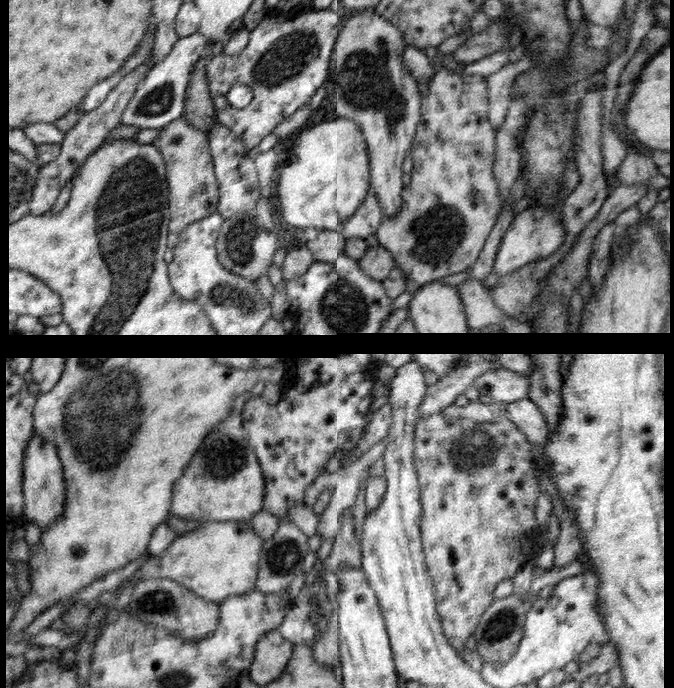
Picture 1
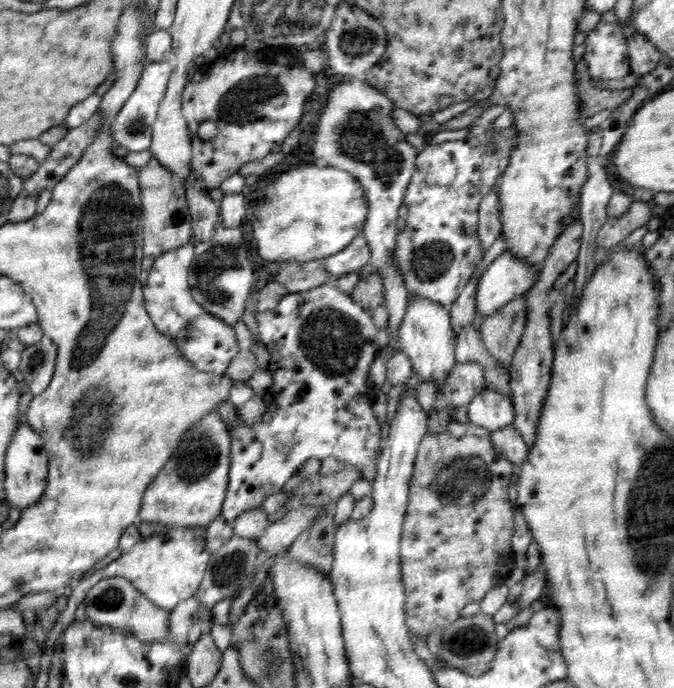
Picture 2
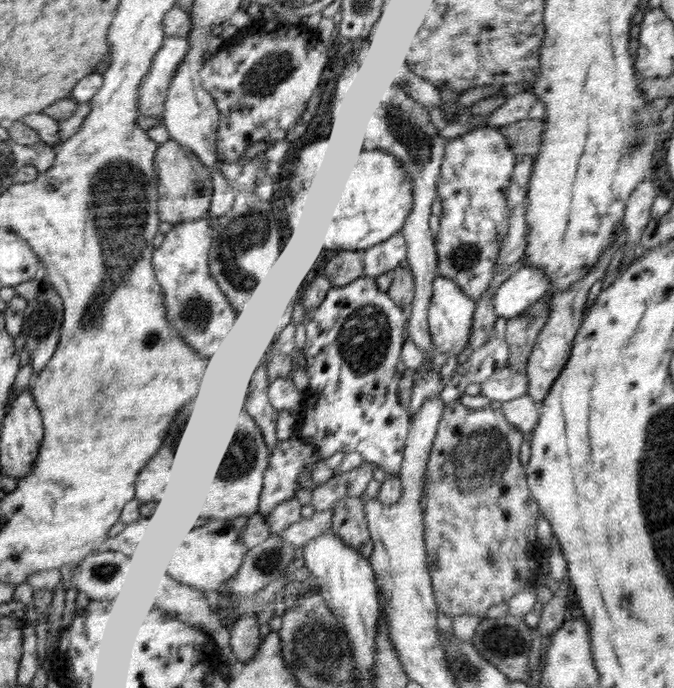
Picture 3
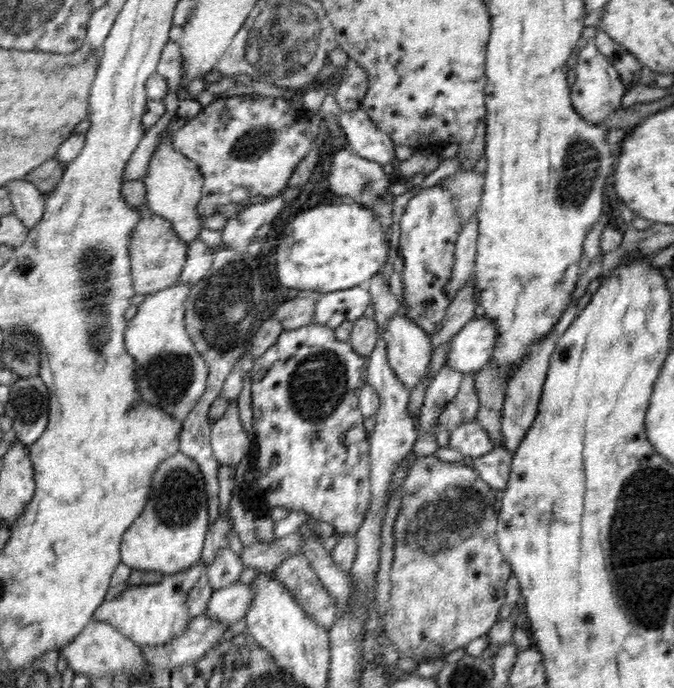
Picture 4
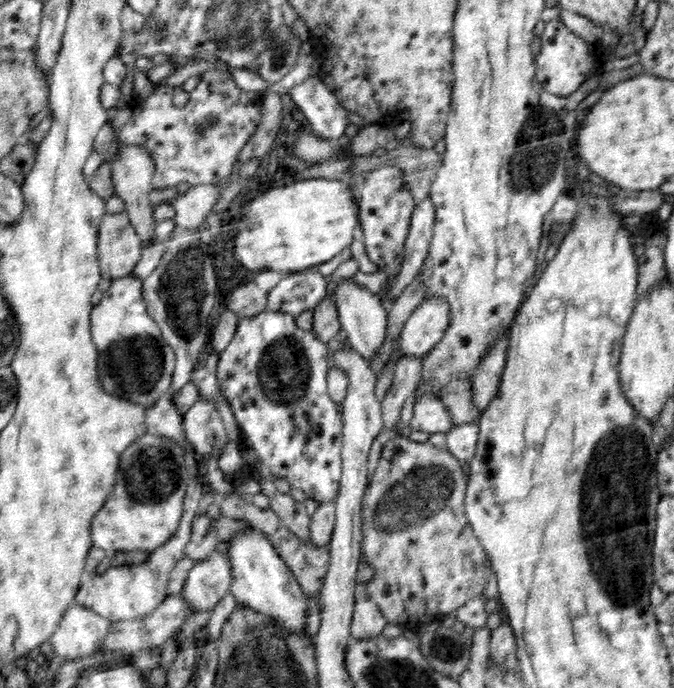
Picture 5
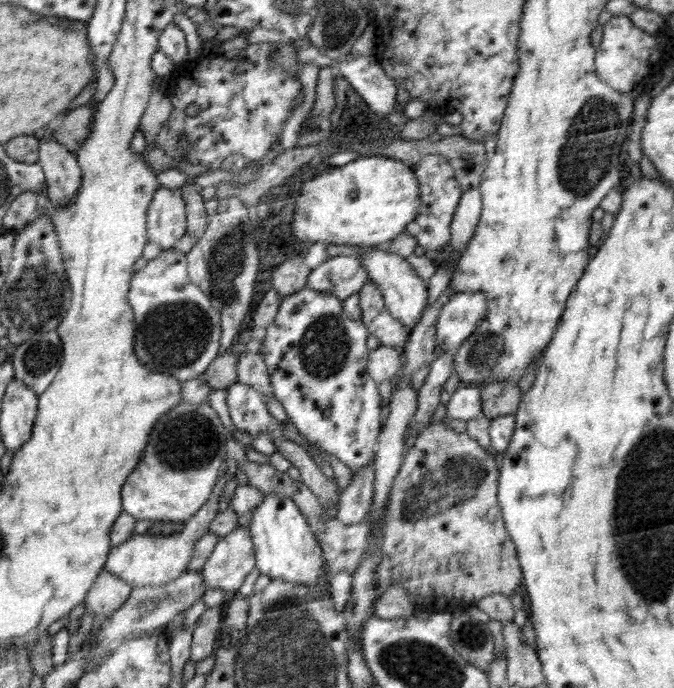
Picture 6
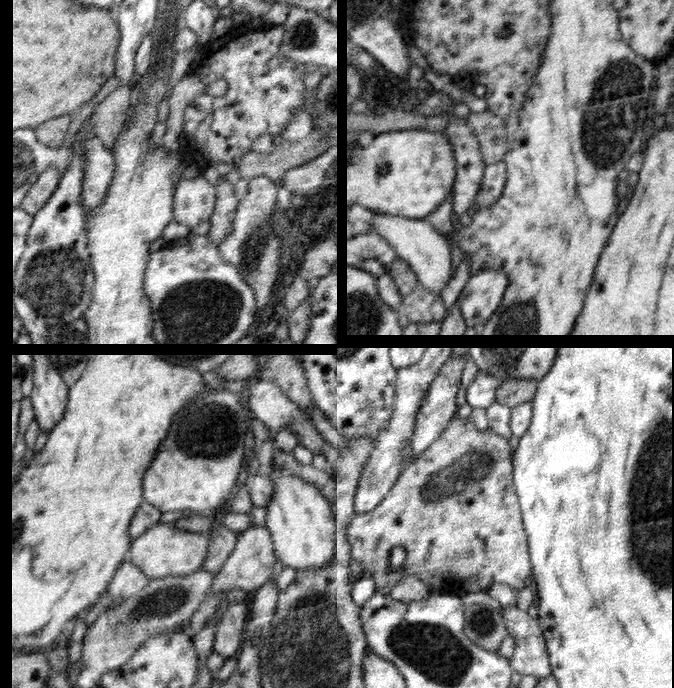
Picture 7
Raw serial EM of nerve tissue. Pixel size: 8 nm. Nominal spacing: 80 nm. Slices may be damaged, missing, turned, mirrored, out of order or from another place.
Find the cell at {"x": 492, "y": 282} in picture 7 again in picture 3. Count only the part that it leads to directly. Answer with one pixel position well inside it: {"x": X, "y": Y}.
{"x": 527, "y": 286}

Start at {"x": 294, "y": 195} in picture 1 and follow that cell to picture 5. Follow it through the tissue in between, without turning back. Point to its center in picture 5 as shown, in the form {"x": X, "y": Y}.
{"x": 301, "y": 225}

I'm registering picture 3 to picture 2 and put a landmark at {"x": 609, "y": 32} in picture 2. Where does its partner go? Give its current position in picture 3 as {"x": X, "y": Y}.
{"x": 657, "y": 19}

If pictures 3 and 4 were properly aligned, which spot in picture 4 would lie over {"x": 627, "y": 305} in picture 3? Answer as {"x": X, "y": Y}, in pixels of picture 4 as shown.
{"x": 592, "y": 354}

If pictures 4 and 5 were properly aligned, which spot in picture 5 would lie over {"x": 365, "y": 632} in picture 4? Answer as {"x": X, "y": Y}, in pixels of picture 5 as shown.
{"x": 349, "y": 598}

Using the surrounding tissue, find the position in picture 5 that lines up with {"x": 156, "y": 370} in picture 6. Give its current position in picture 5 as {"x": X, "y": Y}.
{"x": 116, "y": 400}

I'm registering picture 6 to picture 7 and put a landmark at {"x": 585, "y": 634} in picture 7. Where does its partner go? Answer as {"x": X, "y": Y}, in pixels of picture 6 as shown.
{"x": 577, "y": 643}

